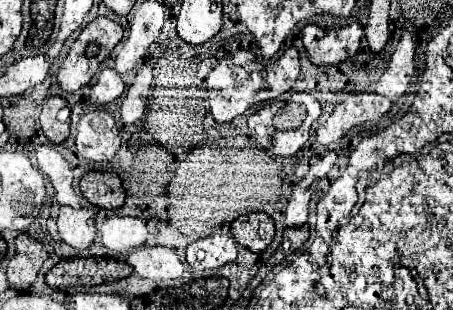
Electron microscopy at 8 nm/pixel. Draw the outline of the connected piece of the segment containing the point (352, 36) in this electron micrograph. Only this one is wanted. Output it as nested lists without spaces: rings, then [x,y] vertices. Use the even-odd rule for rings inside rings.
[[[359,21],[343,29],[321,29],[317,25],[305,25],[301,29],[301,41],[307,51],[307,57],[313,65],[327,67],[339,65],[353,57],[359,51],[359,43],[363,37],[363,29]]]

